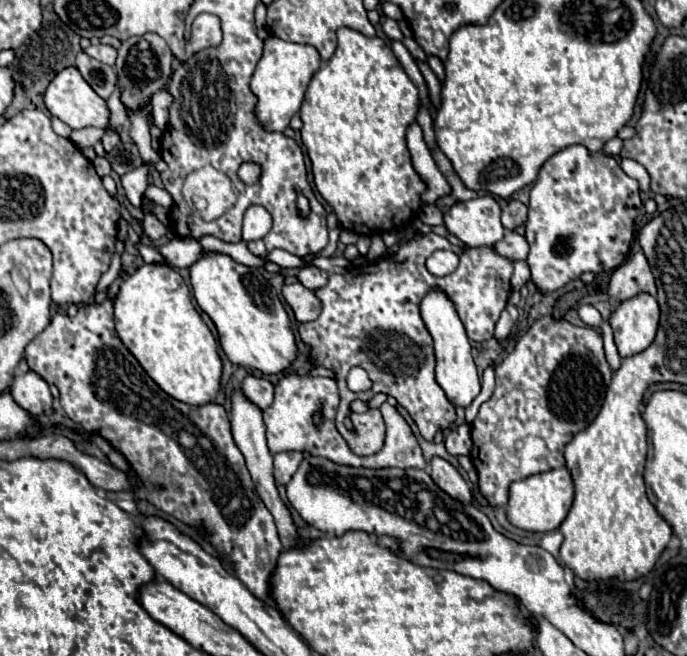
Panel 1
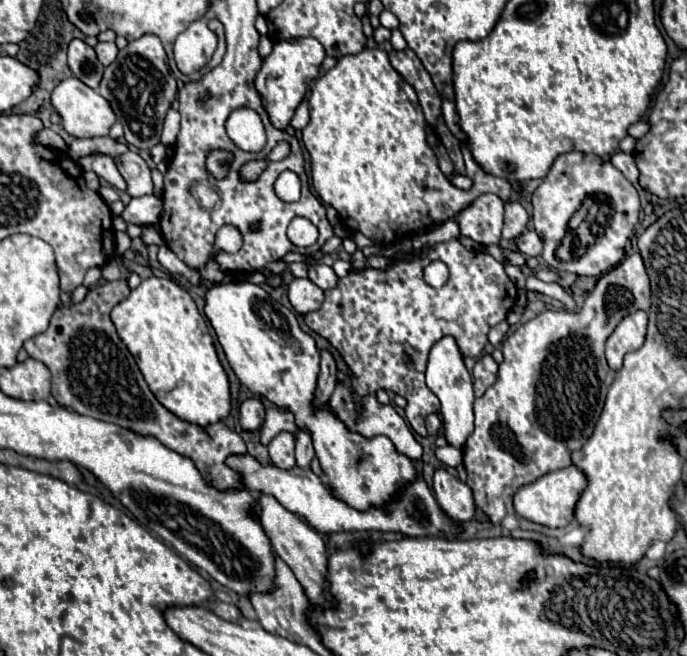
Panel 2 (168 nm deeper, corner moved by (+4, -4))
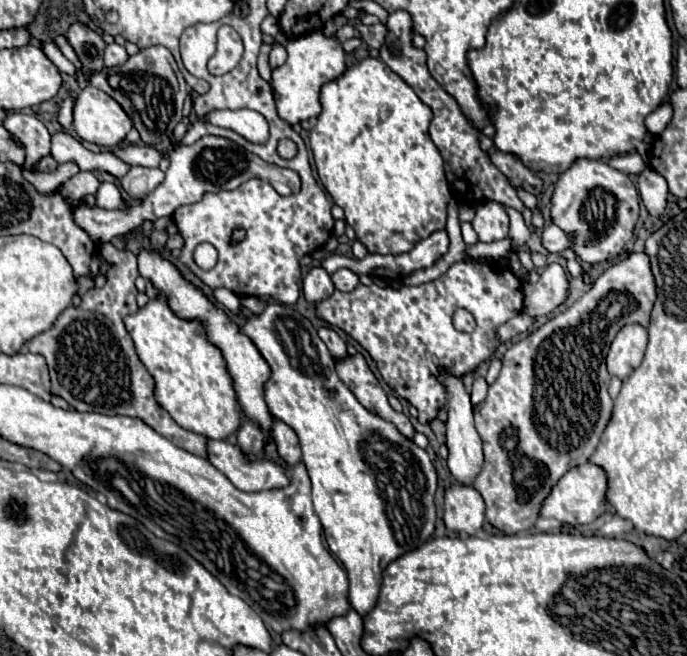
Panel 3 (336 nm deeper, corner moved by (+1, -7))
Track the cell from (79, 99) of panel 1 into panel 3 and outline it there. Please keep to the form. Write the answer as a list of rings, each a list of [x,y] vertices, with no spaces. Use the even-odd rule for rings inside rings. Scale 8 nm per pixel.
[[[86,86],[76,98],[74,130],[82,140],[110,148],[126,138],[132,122],[114,98],[94,86]]]

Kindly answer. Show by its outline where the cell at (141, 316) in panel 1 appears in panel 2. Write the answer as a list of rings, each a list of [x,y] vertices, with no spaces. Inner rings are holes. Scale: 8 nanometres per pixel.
[[[147,277],[135,287],[129,297],[125,297],[121,303],[117,303],[111,311],[111,321],[117,329],[117,335],[127,345],[131,355],[137,361],[137,367],[141,369],[149,389],[153,395],[177,417],[195,423],[195,425],[209,425],[229,415],[231,411],[231,397],[229,397],[229,381],[227,375],[217,359],[213,337],[209,335],[205,317],[197,311],[195,301],[191,295],[179,287],[169,277]]]

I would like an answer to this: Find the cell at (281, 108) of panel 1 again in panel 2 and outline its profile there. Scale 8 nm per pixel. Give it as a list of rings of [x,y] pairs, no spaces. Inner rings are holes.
[[[313,37],[305,39],[289,39],[289,41],[277,41],[273,45],[273,51],[263,59],[263,65],[255,77],[255,89],[261,95],[263,107],[269,113],[269,119],[273,127],[285,129],[301,103],[307,83],[317,77],[317,71],[325,59],[325,51],[321,43]]]

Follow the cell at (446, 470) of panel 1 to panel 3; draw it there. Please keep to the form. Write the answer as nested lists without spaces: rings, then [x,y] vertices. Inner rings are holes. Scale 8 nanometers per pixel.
[[[454,484],[444,494],[444,524],[448,530],[474,536],[484,526],[484,500],[472,486]]]

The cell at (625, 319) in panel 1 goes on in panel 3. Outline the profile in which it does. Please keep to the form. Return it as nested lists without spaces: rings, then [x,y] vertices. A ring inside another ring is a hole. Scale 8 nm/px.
[[[626,324],[610,344],[606,364],[612,376],[626,380],[642,362],[642,354],[646,350],[646,328],[640,324]]]

